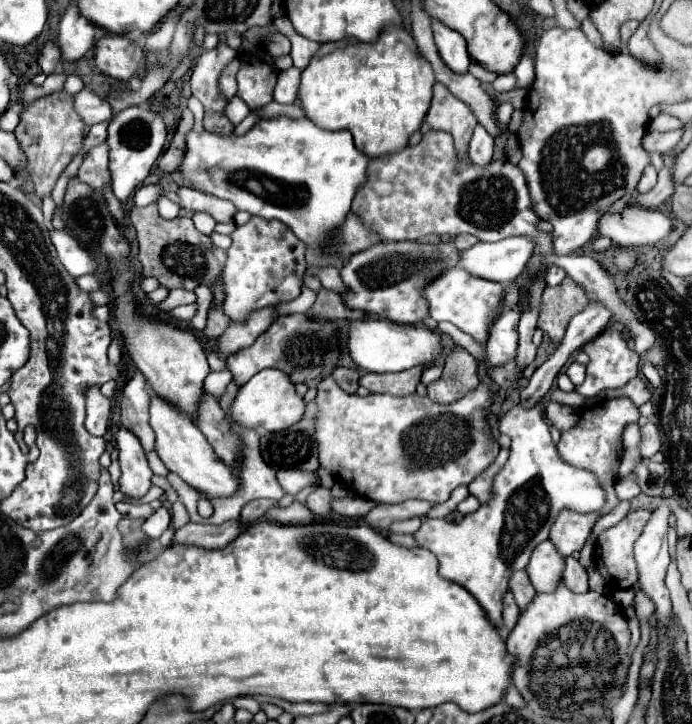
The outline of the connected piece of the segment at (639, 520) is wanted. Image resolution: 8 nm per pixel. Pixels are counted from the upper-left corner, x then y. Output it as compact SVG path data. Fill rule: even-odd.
M647 509L629 511L625 519L597 537L597 569L609 585L631 589L637 583L633 543L641 535L649 517L651 511Z

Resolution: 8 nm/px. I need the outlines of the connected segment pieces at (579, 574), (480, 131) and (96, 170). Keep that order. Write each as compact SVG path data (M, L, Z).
M567 557L567 567L565 567L565 575L563 575L563 583L577 593L585 593L589 591L587 585L587 571L581 567L581 563L573 557Z
M477 125L473 131L469 143L469 159L475 165L487 165L493 159L493 137L481 125Z
M101 143L101 145L93 147L89 151L89 155L85 157L85 161L77 173L77 179L85 181L87 185L91 185L99 193L103 193L103 185L107 181L111 181L111 173L107 169L107 165L109 165L109 147L107 147L107 143Z

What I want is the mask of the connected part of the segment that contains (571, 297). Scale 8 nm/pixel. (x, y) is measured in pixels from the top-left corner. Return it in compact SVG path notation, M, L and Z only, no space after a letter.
M569 277L557 287L547 287L541 301L541 317L539 317L539 329L543 329L549 339L559 345L567 323L573 315L581 313L589 305L587 295L583 289Z

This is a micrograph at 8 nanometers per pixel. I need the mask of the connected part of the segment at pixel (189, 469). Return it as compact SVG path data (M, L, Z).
M151 391L151 403L149 403L149 425L155 431L155 451L169 471L177 473L191 487L199 489L207 499L229 497L237 491L237 479L233 471L221 459L217 459L211 443L197 429L193 419L185 415L179 407L169 405L165 399L161 399L153 391Z

